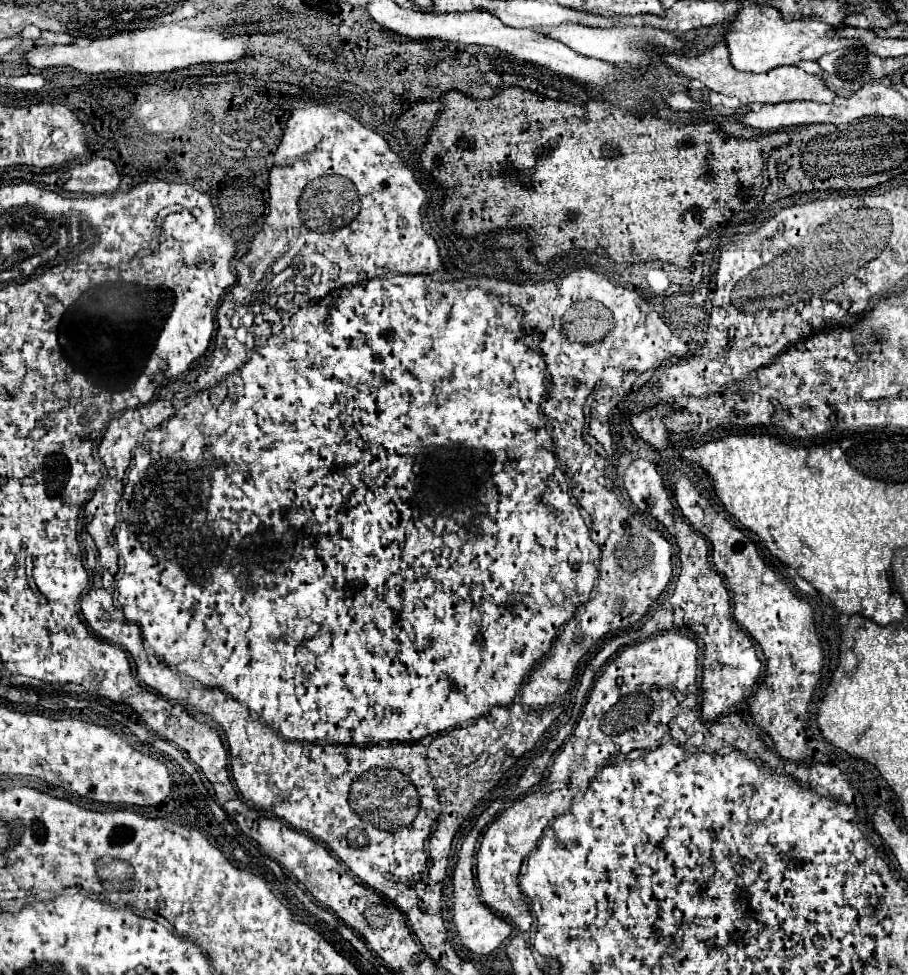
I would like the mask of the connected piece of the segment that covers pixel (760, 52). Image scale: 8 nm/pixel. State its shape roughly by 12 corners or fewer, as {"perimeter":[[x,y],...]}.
{"perimeter":[[745,5],[725,31],[733,67],[751,73],[817,61],[859,39],[821,21]]}

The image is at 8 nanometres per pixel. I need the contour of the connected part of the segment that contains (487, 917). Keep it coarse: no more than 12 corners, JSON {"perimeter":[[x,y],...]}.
{"perimeter":[[479,831],[461,847],[453,871],[453,923],[479,955],[495,951],[511,925],[475,895],[473,853]]}

